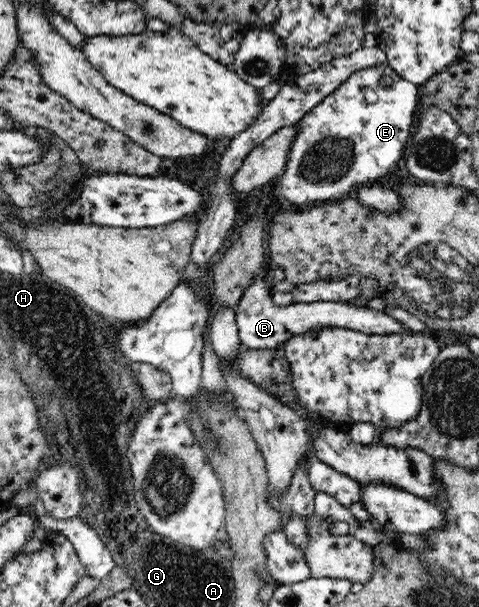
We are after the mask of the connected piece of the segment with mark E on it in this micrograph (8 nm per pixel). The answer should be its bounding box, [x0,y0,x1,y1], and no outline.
[279,65,420,207]

